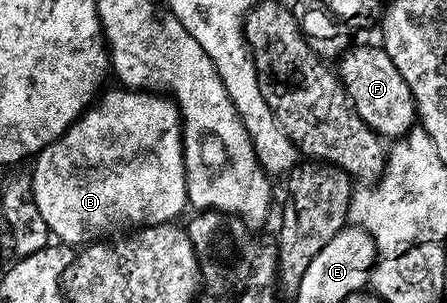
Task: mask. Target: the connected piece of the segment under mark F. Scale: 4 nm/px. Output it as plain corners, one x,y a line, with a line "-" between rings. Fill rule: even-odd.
351,45
346,53
337,59
336,73
342,79
342,86
360,120
364,120
364,124
372,127
383,139
397,140
415,129
416,107
412,92
404,76
400,76
400,72
389,59
388,52
383,50
381,45

